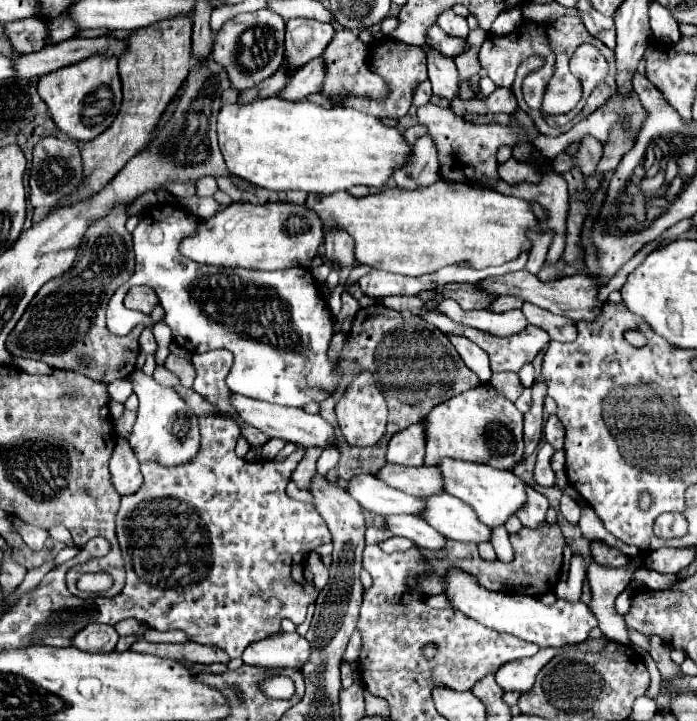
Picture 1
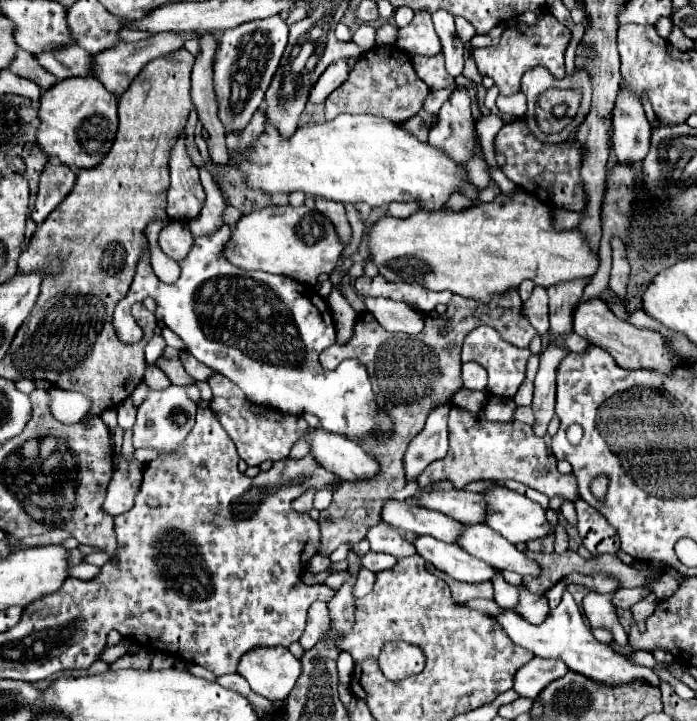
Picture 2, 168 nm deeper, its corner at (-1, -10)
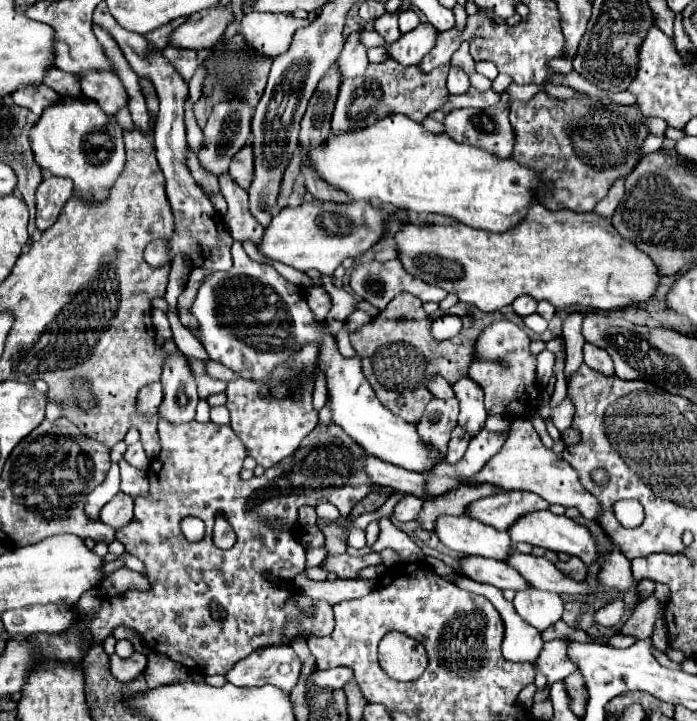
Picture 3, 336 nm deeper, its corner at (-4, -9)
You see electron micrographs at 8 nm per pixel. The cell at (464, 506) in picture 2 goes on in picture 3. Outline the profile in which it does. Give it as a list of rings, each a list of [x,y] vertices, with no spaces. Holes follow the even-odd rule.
[[[505,492],[471,502],[465,514],[495,530],[507,530],[521,514],[545,508],[547,502],[533,492]]]

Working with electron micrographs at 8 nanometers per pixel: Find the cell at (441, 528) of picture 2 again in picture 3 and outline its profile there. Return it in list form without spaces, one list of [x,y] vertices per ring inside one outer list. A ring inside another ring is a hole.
[[[443,514],[435,520],[433,532],[437,538],[451,550],[459,554],[477,554],[485,558],[505,560],[511,548],[511,540],[507,532],[493,530],[467,514],[449,516]]]

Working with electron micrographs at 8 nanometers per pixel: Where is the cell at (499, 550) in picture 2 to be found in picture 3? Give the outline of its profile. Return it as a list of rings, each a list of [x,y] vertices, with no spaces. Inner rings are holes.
[[[515,548],[509,550],[507,564],[513,566],[531,586],[555,594],[585,594],[591,592],[583,582],[573,582],[569,576],[561,574],[553,562],[547,558],[537,558],[533,554],[523,554]]]

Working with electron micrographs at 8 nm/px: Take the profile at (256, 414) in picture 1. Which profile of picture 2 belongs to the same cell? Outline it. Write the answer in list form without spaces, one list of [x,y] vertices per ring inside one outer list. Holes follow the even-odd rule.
[[[308,429],[302,437],[310,437],[310,451],[316,461],[342,475],[344,481],[360,481],[378,475],[380,463],[374,455],[366,453],[358,443],[324,429]]]

